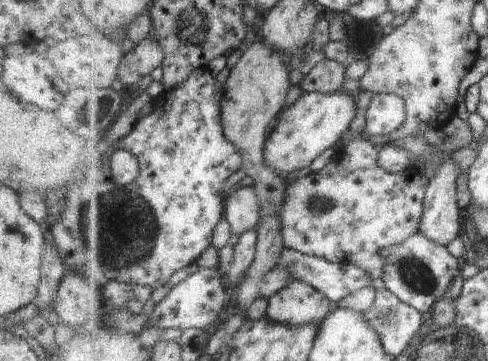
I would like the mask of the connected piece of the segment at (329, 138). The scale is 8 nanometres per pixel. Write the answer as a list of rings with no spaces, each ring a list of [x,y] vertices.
[[[346,82],[340,90],[333,93],[305,91],[296,103],[282,111],[278,119],[278,126],[275,126],[271,132],[269,144],[266,145],[265,150],[265,162],[268,168],[287,178],[289,172],[311,166],[311,162],[314,162],[322,153],[335,146],[340,146],[341,140],[356,120],[359,109],[360,103],[357,102],[357,96],[349,91]]]

